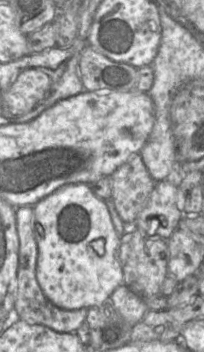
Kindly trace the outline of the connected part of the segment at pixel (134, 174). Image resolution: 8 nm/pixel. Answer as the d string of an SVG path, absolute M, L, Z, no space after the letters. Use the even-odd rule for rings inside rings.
M139 153L132 154L110 176L111 200L125 223L134 223L156 185Z

